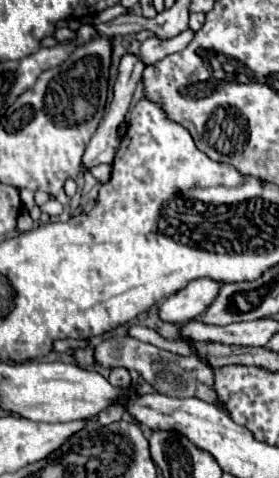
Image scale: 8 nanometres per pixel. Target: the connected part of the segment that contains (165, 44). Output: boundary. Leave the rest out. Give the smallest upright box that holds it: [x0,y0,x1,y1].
[139,29,193,65]

